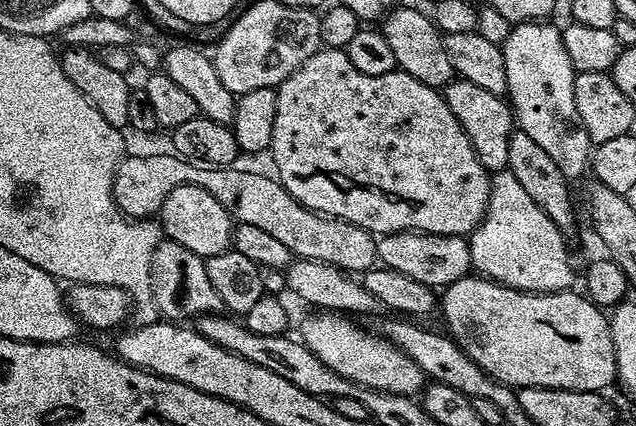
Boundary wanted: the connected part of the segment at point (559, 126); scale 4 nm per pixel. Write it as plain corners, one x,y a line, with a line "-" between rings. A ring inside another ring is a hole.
550,21
520,22
512,25
511,34
501,44
505,60
505,76
507,77
506,97
513,111
513,117
518,129
525,132
525,136
531,137
549,157
553,164
561,168
561,172
568,180
575,180
589,170
589,163
593,153
593,143
589,132
585,132
585,124
581,124
581,116
577,112
577,100
575,99
575,80
577,71
569,60
569,52
565,52
563,35
560,27
550,26

